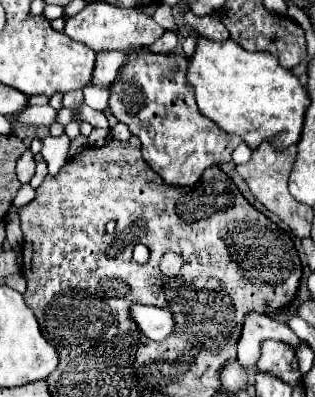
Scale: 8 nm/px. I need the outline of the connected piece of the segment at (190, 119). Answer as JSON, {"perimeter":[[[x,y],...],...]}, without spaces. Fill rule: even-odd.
{"perimeter":[[[147,50],[129,52],[127,62],[121,66],[117,80],[111,84],[109,94],[109,110],[111,114],[129,126],[129,132],[141,140],[141,154],[143,160],[169,184],[177,186],[193,186],[205,168],[221,166],[231,162],[231,152],[243,142],[241,138],[221,132],[209,118],[205,118],[197,104],[193,88],[187,84],[187,68],[189,60],[175,54],[153,54]]]}

